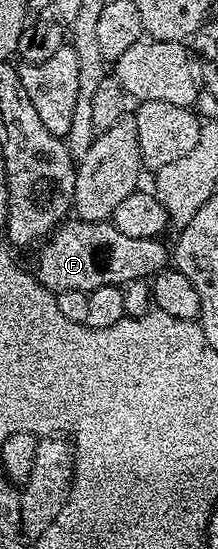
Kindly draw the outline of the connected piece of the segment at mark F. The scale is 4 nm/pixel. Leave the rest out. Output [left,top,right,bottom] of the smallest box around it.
[33,217,168,293]

